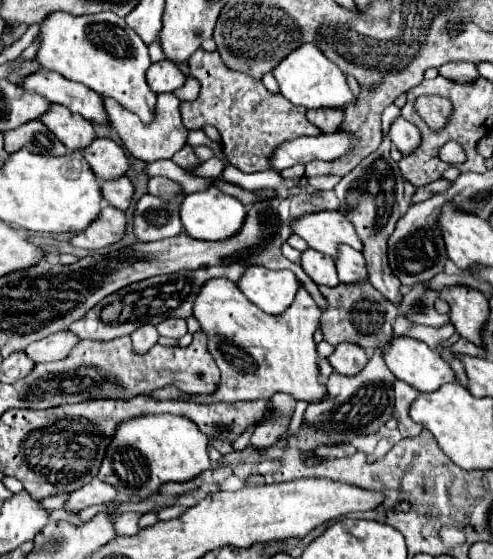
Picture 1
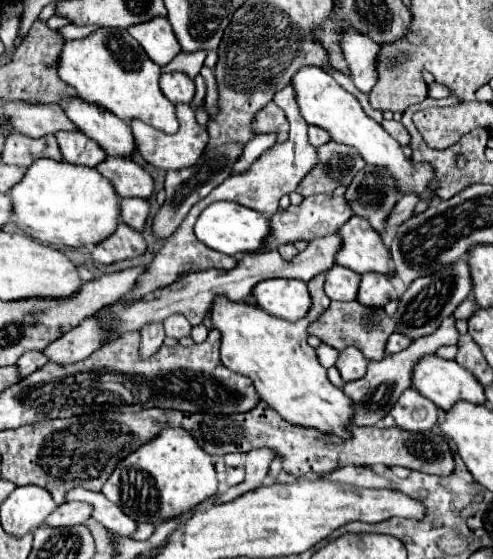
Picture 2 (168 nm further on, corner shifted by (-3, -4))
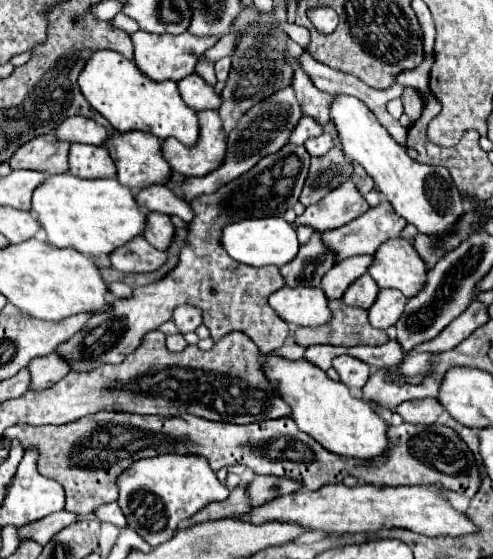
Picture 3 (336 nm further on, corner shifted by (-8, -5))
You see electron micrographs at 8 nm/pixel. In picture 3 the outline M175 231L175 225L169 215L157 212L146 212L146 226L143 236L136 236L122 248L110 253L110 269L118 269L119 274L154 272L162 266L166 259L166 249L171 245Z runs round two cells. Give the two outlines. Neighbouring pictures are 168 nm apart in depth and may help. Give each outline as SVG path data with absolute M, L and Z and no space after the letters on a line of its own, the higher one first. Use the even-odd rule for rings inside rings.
M146 212L146 226L143 236L152 247L159 249L159 251L166 251L173 241L174 231L175 225L169 215Z
M136 236L122 248L110 253L110 269L118 269L119 274L154 272L167 259L166 251L159 251L144 239Z

